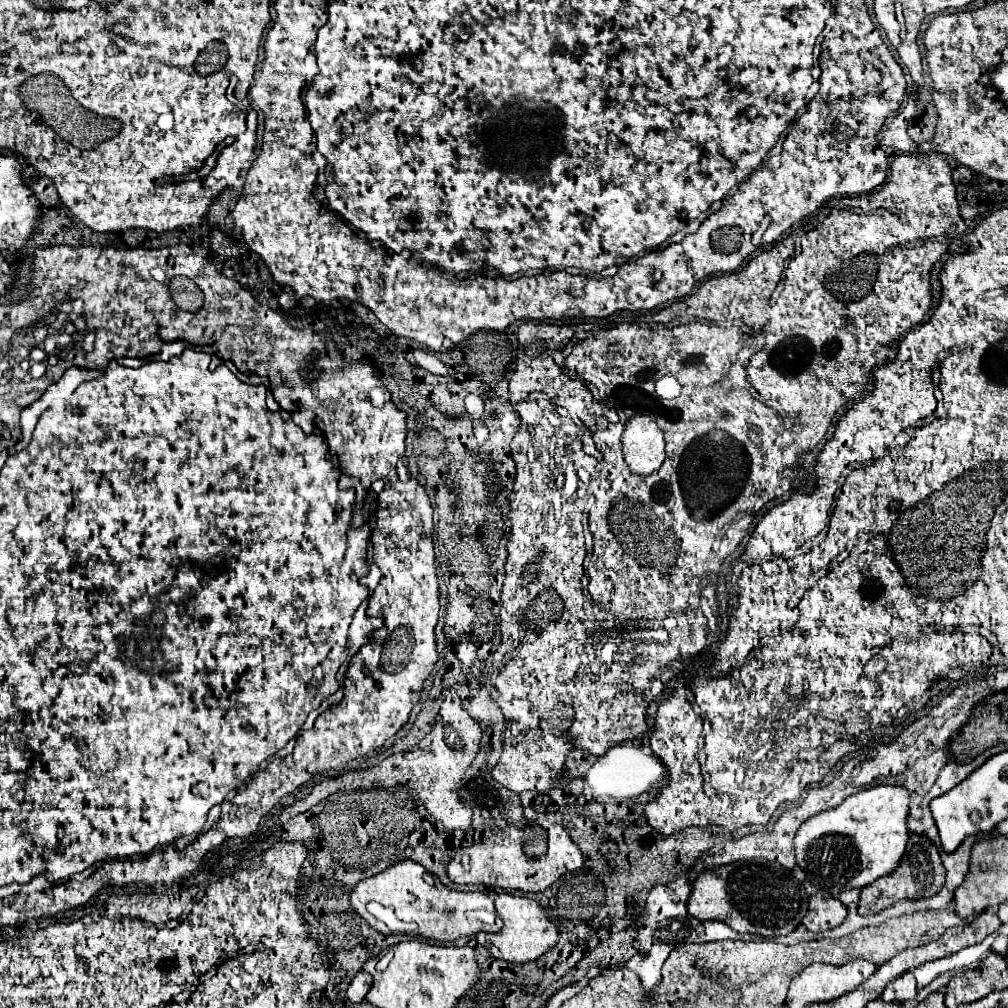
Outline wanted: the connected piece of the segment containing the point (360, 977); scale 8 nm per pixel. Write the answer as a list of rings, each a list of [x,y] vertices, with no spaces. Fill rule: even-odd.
[[[360,970],[360,972],[352,978],[352,982],[348,984],[348,990],[346,990],[348,1000],[352,1000],[352,1002],[362,1002],[364,996],[366,996],[366,992],[370,990],[370,984],[372,984],[372,976],[370,976],[368,972]]]

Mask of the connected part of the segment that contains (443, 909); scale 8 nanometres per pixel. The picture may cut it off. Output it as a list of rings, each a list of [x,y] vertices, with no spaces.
[[[402,860],[376,876],[360,880],[350,892],[350,904],[378,932],[382,932],[382,924],[372,920],[372,916],[366,910],[366,902],[374,900],[384,906],[390,906],[394,908],[398,920],[418,924],[416,935],[430,938],[434,942],[450,942],[460,936],[472,936],[482,930],[498,932],[502,928],[502,918],[498,916],[494,908],[494,900],[488,894],[482,892],[460,894],[456,890],[446,888],[435,875],[426,873],[430,872],[426,872],[424,866],[412,860]]]

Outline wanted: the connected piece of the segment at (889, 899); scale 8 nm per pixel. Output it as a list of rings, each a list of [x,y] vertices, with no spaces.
[[[910,834],[910,840],[906,844],[906,852],[904,852],[898,868],[890,876],[884,876],[882,880],[876,880],[874,884],[870,884],[870,888],[860,890],[858,914],[862,914],[862,916],[876,914],[876,912],[892,906],[896,900],[902,900],[902,898],[932,896],[944,886],[944,878],[946,878],[946,870],[944,870],[942,860],[940,860],[938,846],[924,834]]]

